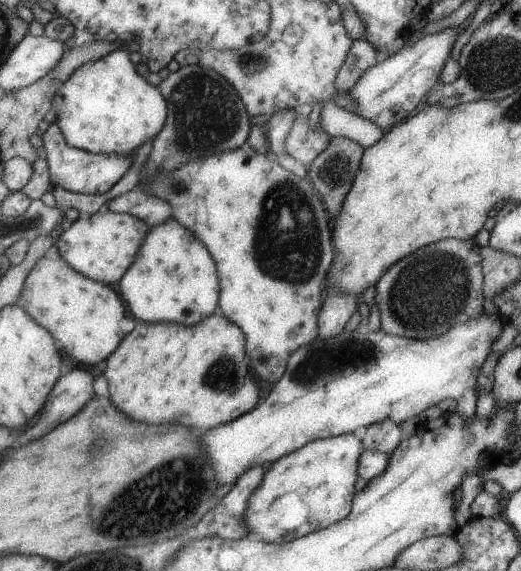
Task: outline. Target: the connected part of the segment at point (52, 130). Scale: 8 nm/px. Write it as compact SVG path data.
M53 122L40 136L43 142L43 155L47 165L50 185L62 187L65 191L78 194L99 195L106 193L131 167L131 155L91 154L87 151L69 146L59 127Z

